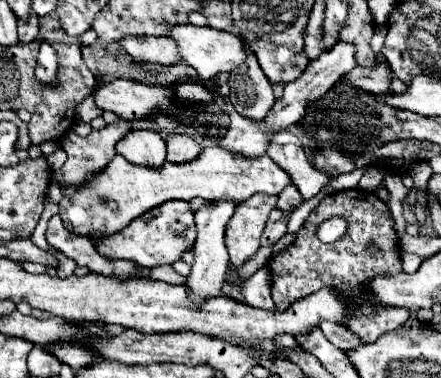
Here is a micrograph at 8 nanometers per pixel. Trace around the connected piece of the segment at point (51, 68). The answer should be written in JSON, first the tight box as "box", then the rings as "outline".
{"box":[35,43,57,83],"outline":[[[41,43],[35,75],[41,83],[57,83],[57,53],[49,43]]]}

